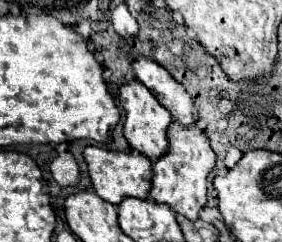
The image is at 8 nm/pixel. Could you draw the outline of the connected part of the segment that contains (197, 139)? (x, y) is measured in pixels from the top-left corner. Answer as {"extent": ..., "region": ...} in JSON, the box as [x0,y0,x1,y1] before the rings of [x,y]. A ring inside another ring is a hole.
{"extent":[148,121,216,219],"region":[[[176,121],[168,127],[168,151],[152,163],[152,189],[148,193],[150,199],[158,203],[170,205],[176,213],[182,213],[188,219],[198,219],[200,209],[206,205],[206,177],[214,169],[216,155],[210,147],[210,139],[206,131],[194,125],[178,125]]]}

